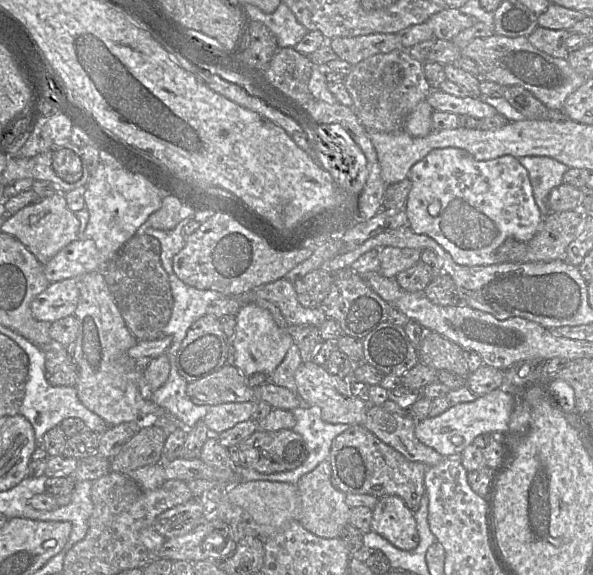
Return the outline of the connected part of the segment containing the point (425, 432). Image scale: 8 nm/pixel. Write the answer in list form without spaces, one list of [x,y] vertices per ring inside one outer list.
[[[502,387],[485,395],[479,396],[472,402],[452,405],[436,417],[427,417],[417,421],[415,436],[424,445],[431,447],[444,458],[461,456],[464,449],[482,434],[499,434],[500,440],[512,441],[513,431],[509,430],[510,415],[513,408],[519,405],[521,393]]]

